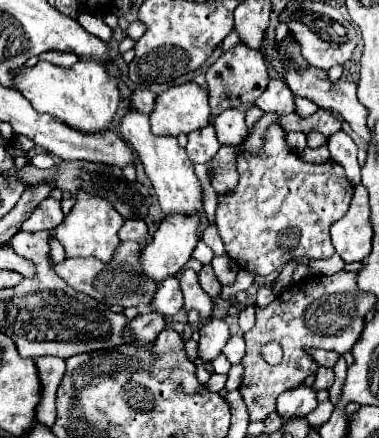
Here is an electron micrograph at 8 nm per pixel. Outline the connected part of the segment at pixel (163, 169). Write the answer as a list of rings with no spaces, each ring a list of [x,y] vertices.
[[[127,106],[127,112],[119,122],[119,134],[125,140],[129,140],[129,144],[133,146],[133,150],[139,156],[139,162],[145,166],[145,172],[147,172],[149,180],[153,182],[153,188],[159,196],[161,210],[165,214],[173,214],[173,212],[199,214],[201,216],[199,236],[201,236],[201,232],[207,226],[207,218],[203,214],[203,202],[201,202],[201,186],[199,186],[199,178],[193,170],[193,162],[189,160],[185,148],[181,148],[177,144],[177,138],[173,138],[173,136],[155,136],[151,132],[149,116],[139,112],[137,108],[131,108],[131,106]]]

